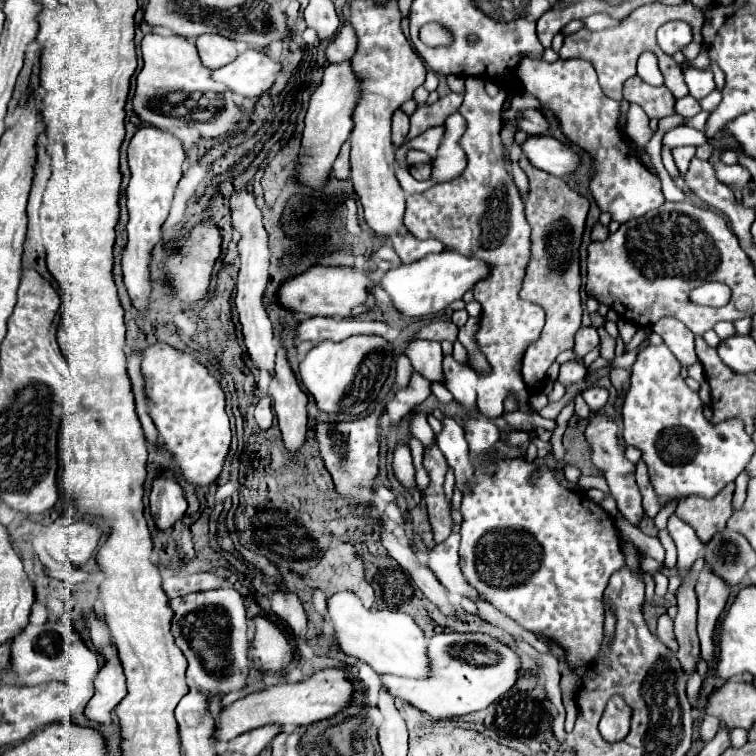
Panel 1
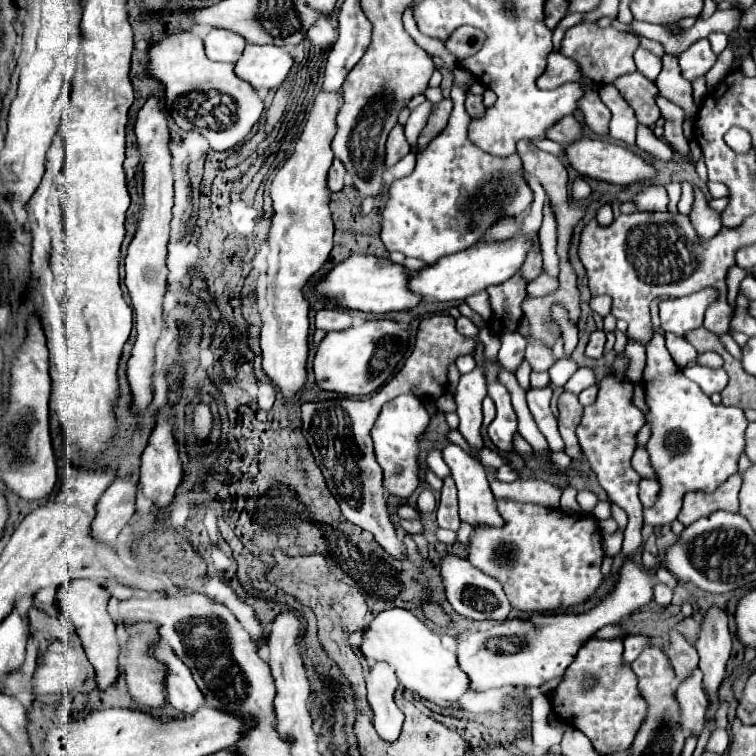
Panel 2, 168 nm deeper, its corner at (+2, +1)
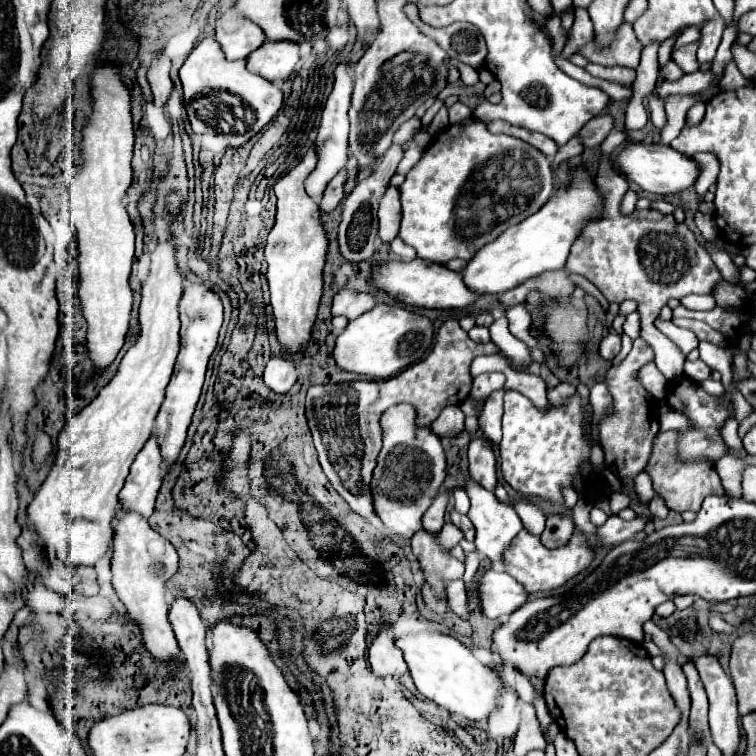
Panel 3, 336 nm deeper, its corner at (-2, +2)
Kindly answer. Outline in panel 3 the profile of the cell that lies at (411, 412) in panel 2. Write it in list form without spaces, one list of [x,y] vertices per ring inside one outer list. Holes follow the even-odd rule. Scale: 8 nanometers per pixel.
[[[411,404],[391,406],[381,416],[383,448],[373,472],[371,492],[375,510],[387,530],[401,538],[411,538],[421,530],[421,516],[431,506],[443,478],[445,478],[445,454],[439,436],[429,426],[419,426],[415,420],[415,408]]]

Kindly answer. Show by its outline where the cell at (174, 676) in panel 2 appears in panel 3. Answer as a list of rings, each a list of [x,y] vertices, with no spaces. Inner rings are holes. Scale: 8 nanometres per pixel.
[[[117,510],[117,526],[113,536],[113,588],[121,602],[125,604],[129,618],[139,624],[139,630],[143,632],[141,640],[147,648],[147,652],[153,654],[155,660],[175,660],[175,664],[181,664],[181,650],[177,646],[177,638],[173,634],[173,628],[167,620],[167,596],[165,596],[165,580],[171,578],[177,572],[177,552],[171,546],[169,540],[159,536],[147,520],[143,520],[135,512],[123,512]]]

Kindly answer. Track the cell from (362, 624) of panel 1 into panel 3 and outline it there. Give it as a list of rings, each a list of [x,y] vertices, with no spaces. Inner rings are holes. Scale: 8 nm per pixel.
[[[421,630],[417,634],[397,636],[395,646],[403,652],[413,682],[427,700],[447,708],[451,714],[463,714],[471,722],[487,718],[489,712],[495,708],[495,698],[501,688],[499,672],[495,668],[479,664],[471,656],[469,648],[465,648],[453,636]]]

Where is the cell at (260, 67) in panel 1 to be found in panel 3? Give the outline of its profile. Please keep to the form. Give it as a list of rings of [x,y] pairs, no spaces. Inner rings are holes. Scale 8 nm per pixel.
[[[267,42],[247,56],[247,70],[263,76],[273,84],[289,80],[299,62],[299,46],[295,42]]]

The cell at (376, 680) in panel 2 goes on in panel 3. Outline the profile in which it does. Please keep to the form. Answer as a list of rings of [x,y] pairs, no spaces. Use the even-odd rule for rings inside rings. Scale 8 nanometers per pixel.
[[[383,626],[379,636],[369,646],[369,664],[373,668],[373,674],[379,678],[407,674],[407,664],[403,662],[403,654],[401,650],[395,648],[387,626]]]

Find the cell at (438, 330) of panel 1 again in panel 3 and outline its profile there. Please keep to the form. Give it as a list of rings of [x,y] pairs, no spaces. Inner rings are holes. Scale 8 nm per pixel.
[[[445,320],[437,330],[435,348],[431,350],[431,354],[425,360],[405,368],[397,376],[381,382],[357,380],[309,388],[305,414],[309,420],[321,468],[329,478],[331,486],[355,512],[359,512],[359,516],[367,520],[377,520],[371,502],[371,478],[381,450],[381,414],[389,406],[409,402],[419,414],[417,424],[431,424],[445,406],[461,404],[469,396],[469,364],[475,356],[491,352],[497,352],[497,346],[493,342],[477,344],[467,336],[465,330],[461,330],[457,320]]]

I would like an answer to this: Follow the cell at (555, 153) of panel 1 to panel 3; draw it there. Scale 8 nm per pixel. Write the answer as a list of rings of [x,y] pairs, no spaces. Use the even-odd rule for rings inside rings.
[[[629,142],[617,156],[615,156],[617,170],[631,182],[635,182],[641,190],[653,192],[653,194],[677,194],[689,186],[695,184],[699,168],[681,152],[673,150],[671,146],[661,144],[641,144],[641,142]]]

